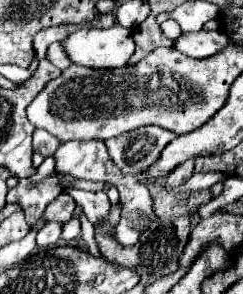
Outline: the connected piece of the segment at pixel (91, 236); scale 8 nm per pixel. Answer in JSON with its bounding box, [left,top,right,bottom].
[80,212,108,261]

